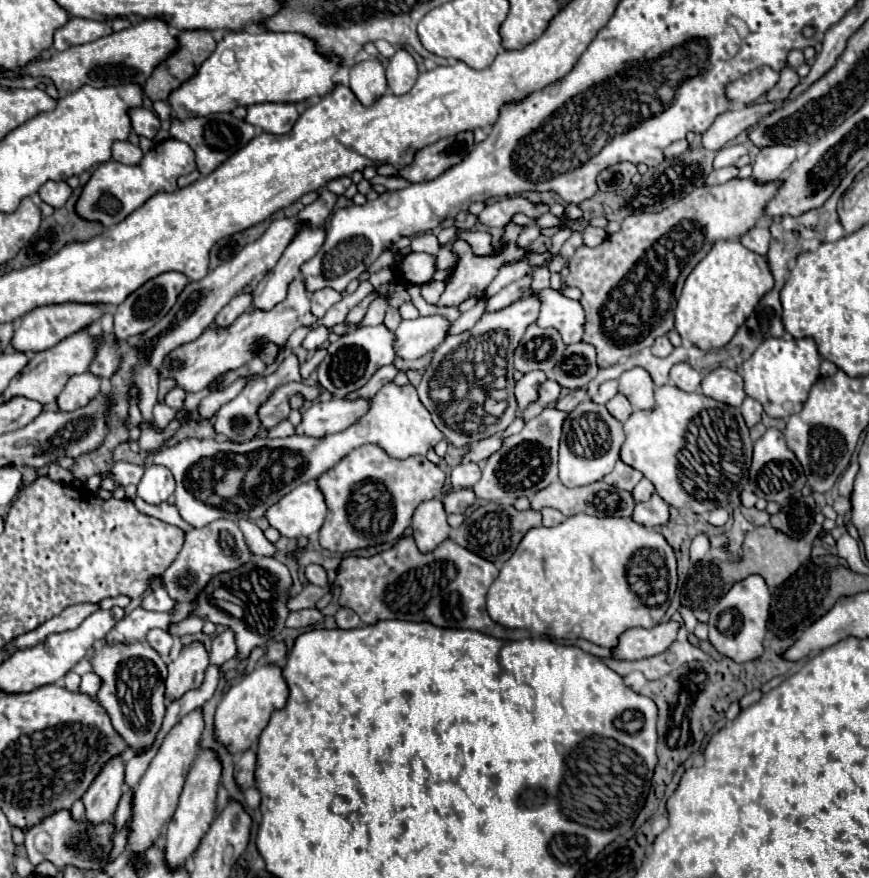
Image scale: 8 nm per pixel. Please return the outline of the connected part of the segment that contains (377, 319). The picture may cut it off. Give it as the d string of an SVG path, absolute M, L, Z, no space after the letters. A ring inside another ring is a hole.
M378 297L370 303L366 317L362 319L362 325L380 325L384 319L384 313L388 309L388 299L386 297Z

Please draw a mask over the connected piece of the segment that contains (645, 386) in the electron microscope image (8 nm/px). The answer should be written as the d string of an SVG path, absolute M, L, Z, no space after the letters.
M634 367L620 375L620 393L632 403L634 409L654 407L654 383L646 369Z

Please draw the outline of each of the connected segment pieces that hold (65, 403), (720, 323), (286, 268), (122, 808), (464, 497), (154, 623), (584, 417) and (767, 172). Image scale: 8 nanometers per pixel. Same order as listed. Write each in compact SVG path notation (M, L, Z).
M90 371L72 375L64 385L62 393L58 395L58 407L60 411L74 411L86 405L92 397L96 397L98 391L100 391L100 379L94 377Z
M718 241L684 283L676 305L676 331L704 351L724 347L772 287L774 277L762 255L752 253L740 241Z
M300 223L296 235L288 243L280 261L254 289L254 305L258 309L272 309L282 297L286 297L286 285L298 277L298 269L322 247L326 237L324 227L312 227L310 223Z
M126 789L120 803L118 803L118 809L116 809L116 815L114 815L114 823L118 825L118 831L126 825L126 821L130 819L130 813L132 813L132 795L134 795L134 789Z
M460 489L444 497L444 509L446 513L466 513L472 505L476 505L476 501L478 499L472 489Z
M130 613L126 615L114 629L124 635L126 641L140 641L146 637L146 633L154 627L168 629L172 621L182 621L182 613L176 613L176 617L166 617L166 613Z
M590 399L576 405L564 419L564 427L562 427L560 459L558 459L562 485L580 487L600 481L606 473L610 473L610 469L614 469L614 463L620 459L618 453L622 443L624 443L622 423L614 419L604 405L598 405Z
M772 145L770 149L762 149L752 165L752 179L756 183L780 181L784 171L790 167L790 161L796 159L796 149L786 145Z

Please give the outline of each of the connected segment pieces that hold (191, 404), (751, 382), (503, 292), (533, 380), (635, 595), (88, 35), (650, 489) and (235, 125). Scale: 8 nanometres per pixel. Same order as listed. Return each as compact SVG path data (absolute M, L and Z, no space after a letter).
M205 388L197 393L188 393L184 400L184 407L193 415L194 412L197 411L195 408L198 406L200 401L209 394L211 394L211 390L208 388Z
M766 339L740 371L748 397L762 403L770 417L790 417L800 411L800 403L808 399L810 387L820 375L820 355L812 339Z
M530 275L522 277L520 281L514 281L514 283L506 285L504 289L500 289L496 295L492 295L492 297L486 301L486 311L488 311L488 313L494 313L494 311L500 311L500 309L512 305L514 301L520 299L520 295L528 289L528 285L530 285Z
M530 371L530 373L522 375L522 379L516 383L516 389L514 389L520 409L524 409L530 401L534 401L534 397L538 397L538 387L544 381L546 381L544 371Z
M578 513L556 527L530 529L490 585L486 605L492 621L504 627L526 629L534 635L544 633L556 639L586 639L610 647L618 641L618 633L632 627L650 629L662 621L674 597L676 579L674 551L658 531L638 525L630 517L616 519Z
M70 17L66 25L56 29L52 47L58 51L58 49L66 49L70 45L82 45L82 41L96 41L98 37L106 37L106 33L112 33L112 29L106 21Z
M642 479L642 481L634 487L632 495L634 495L634 501L636 501L636 503L638 503L638 501L648 501L648 499L654 495L654 485L652 485L648 479Z
M214 113L210 117L194 117L194 121L172 121L172 127L170 127L170 137L180 139L192 147L194 157L196 157L196 167L202 175L210 175L232 153L242 149L242 145L246 145L254 135L256 135L256 129L252 125L246 125L246 121L236 119L230 113Z

